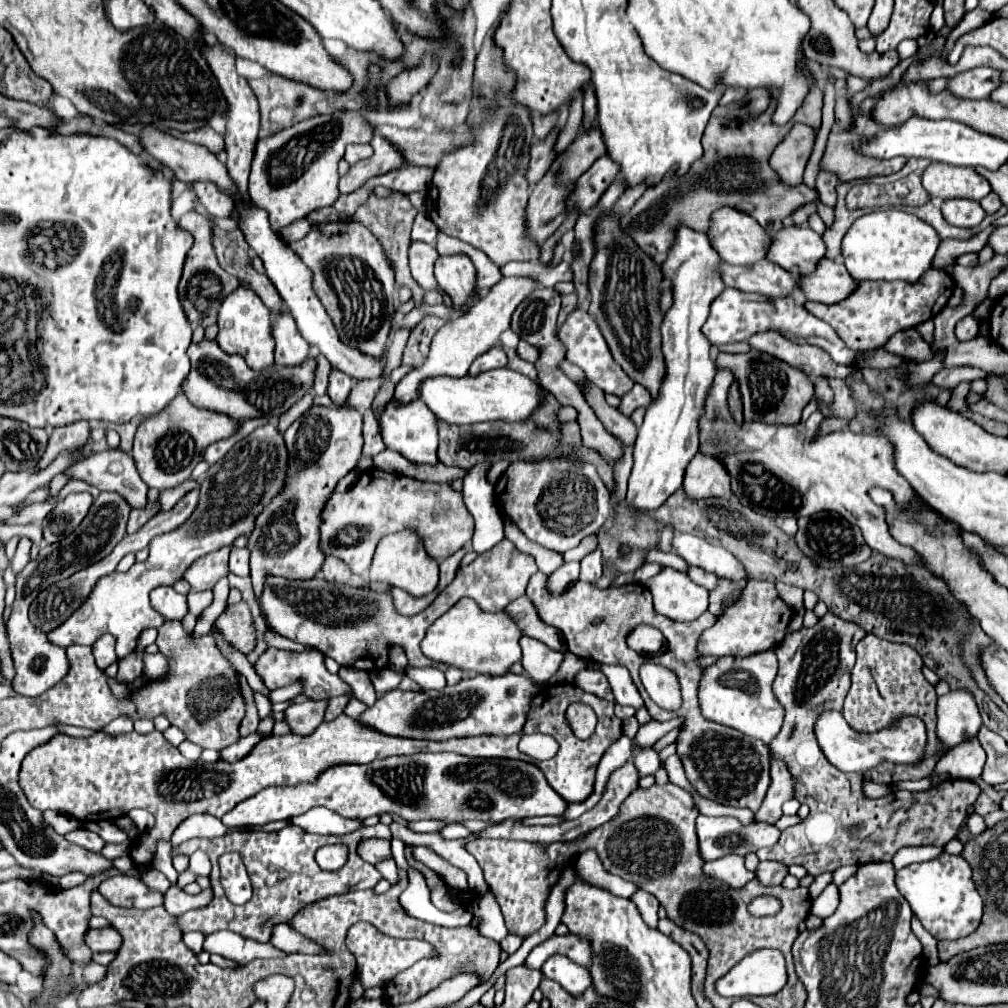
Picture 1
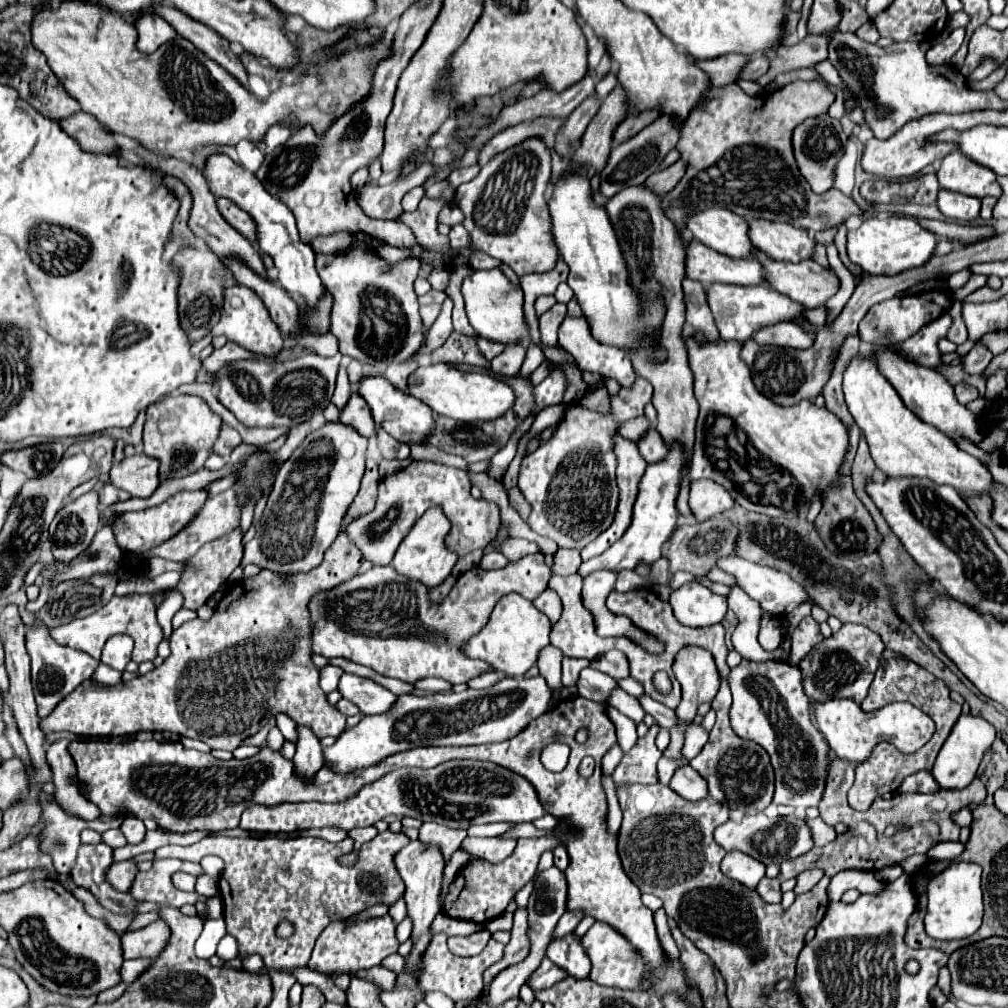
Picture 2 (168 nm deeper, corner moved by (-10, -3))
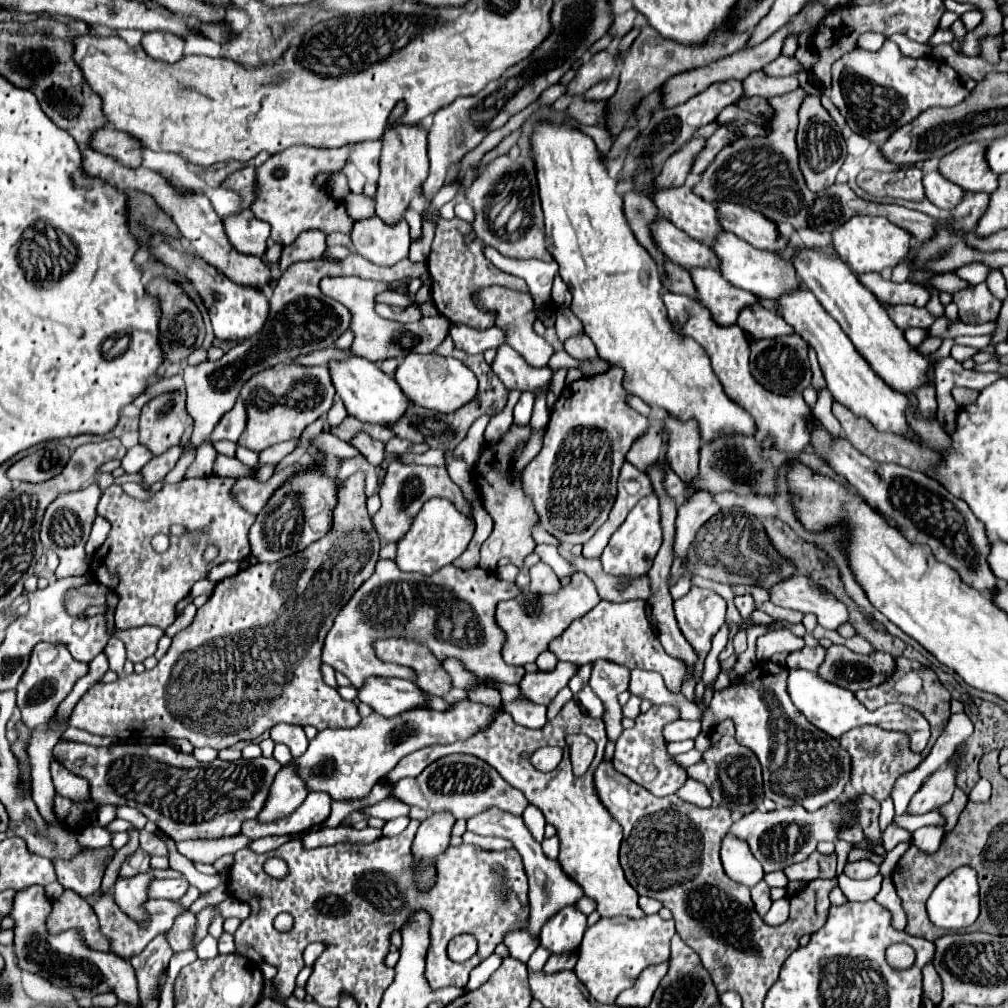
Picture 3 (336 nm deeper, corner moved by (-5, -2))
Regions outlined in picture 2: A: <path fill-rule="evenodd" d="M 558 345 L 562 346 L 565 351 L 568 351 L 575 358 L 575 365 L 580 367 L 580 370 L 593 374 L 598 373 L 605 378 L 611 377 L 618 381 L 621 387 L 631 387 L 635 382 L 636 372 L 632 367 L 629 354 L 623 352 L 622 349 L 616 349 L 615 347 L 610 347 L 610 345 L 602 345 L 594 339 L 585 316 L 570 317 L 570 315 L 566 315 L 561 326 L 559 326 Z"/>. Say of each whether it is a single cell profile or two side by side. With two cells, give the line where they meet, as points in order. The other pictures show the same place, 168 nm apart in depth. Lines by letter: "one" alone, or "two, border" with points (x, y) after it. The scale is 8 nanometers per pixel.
A: one

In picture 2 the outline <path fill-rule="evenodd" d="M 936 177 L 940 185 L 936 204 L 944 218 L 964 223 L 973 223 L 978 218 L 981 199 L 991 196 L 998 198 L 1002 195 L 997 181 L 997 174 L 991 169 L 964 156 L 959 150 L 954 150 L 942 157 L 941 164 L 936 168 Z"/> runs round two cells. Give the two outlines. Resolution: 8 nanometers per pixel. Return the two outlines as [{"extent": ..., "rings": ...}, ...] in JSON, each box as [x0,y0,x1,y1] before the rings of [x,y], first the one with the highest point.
[{"extent":[936,150,1002,200],"rings":[[[954,150],[942,157],[936,172],[938,183],[942,189],[972,195],[979,200],[987,196],[998,198],[1002,195],[997,181],[998,175],[988,167],[964,156],[959,150]]]},{"extent":[936,188,981,223],"rings":[[[939,188],[936,204],[945,219],[973,223],[973,220],[978,218],[981,200],[972,195]]]}]

